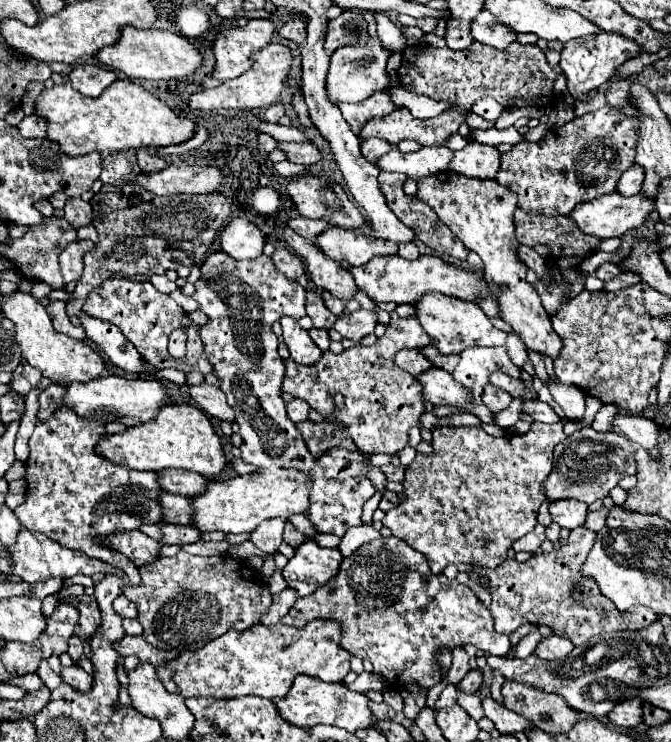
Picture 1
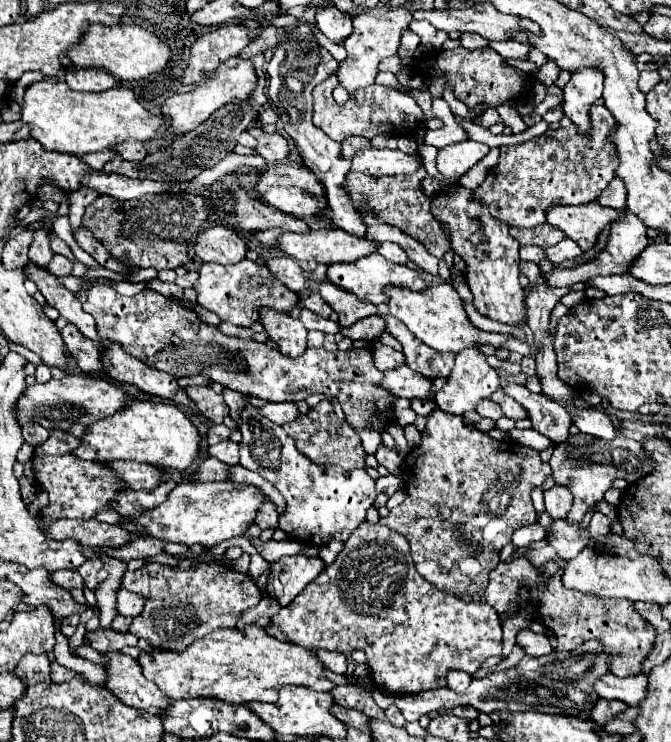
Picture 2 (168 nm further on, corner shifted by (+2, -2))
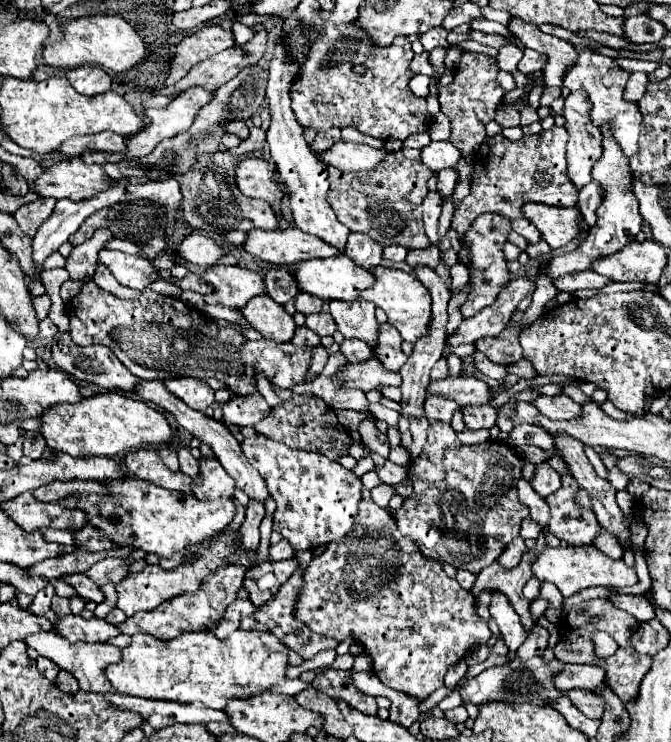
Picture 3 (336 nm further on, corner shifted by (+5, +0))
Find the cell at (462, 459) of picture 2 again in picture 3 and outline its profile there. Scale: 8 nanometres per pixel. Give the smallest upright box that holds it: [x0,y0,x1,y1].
[395,421,529,561]

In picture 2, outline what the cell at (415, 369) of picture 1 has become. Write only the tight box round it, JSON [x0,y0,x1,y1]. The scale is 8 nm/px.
[370,341,404,371]

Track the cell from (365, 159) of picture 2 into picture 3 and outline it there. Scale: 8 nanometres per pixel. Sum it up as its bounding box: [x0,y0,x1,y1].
[323,141,385,171]

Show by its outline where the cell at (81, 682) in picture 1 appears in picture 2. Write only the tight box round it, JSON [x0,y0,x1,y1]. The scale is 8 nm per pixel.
[50,661,74,683]

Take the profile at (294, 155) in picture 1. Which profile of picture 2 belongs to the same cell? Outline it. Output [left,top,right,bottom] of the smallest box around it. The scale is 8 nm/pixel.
[248,127,288,163]

